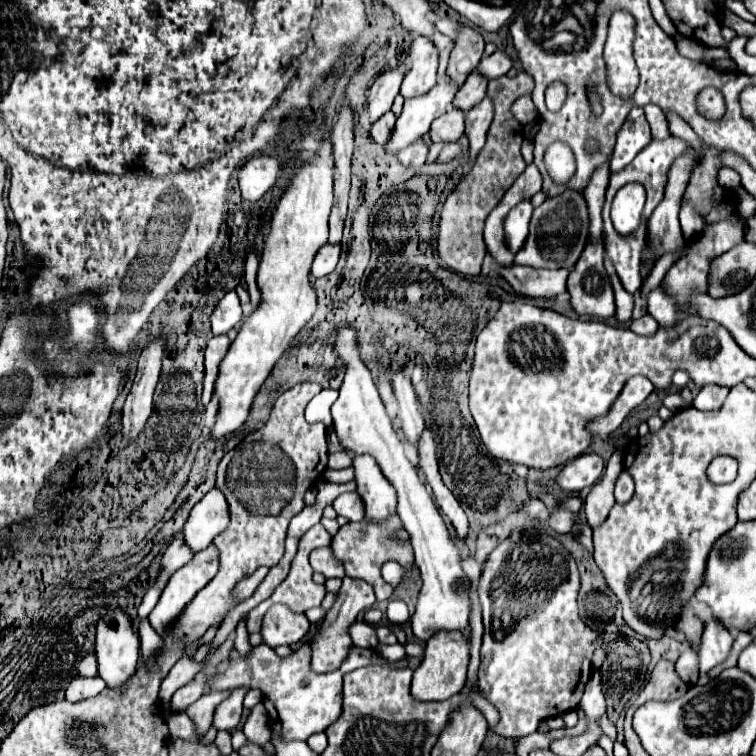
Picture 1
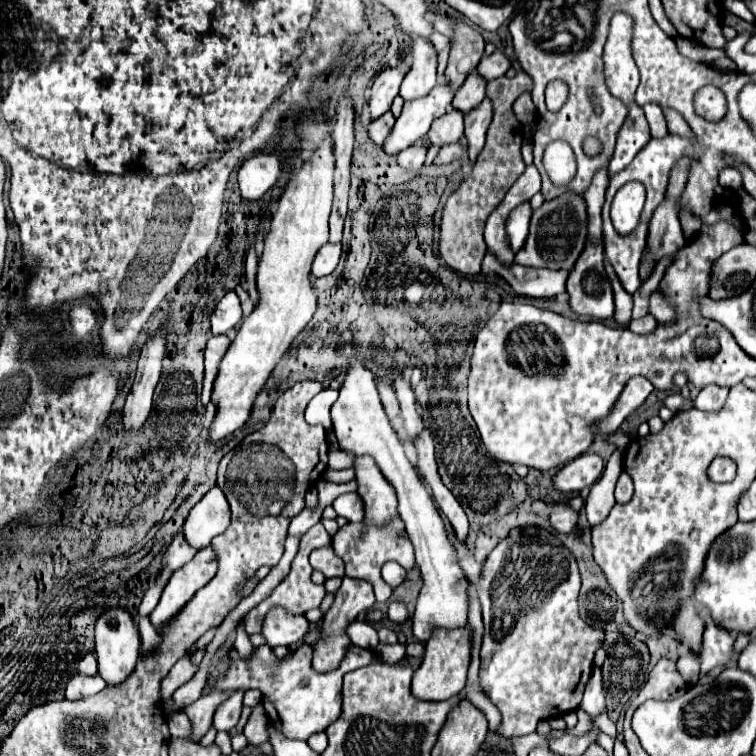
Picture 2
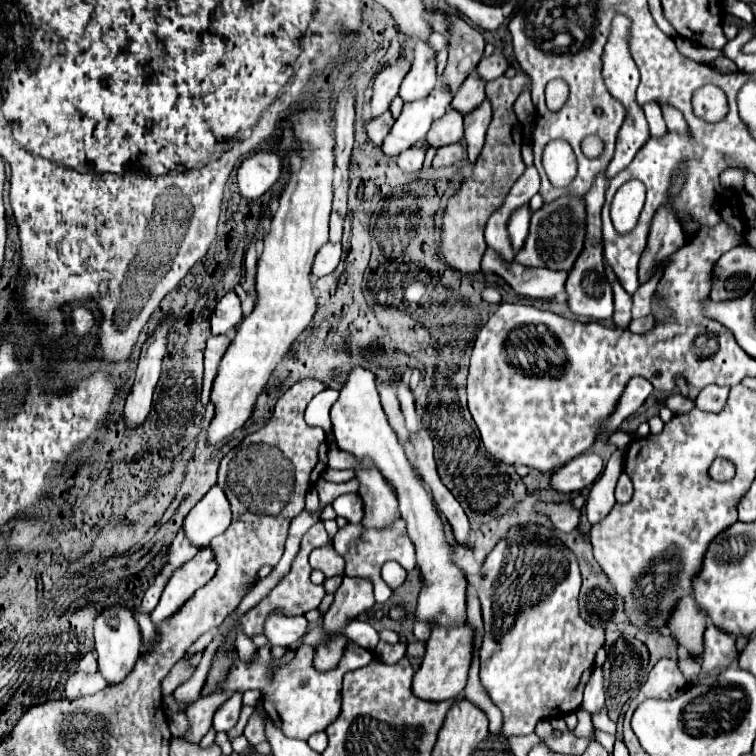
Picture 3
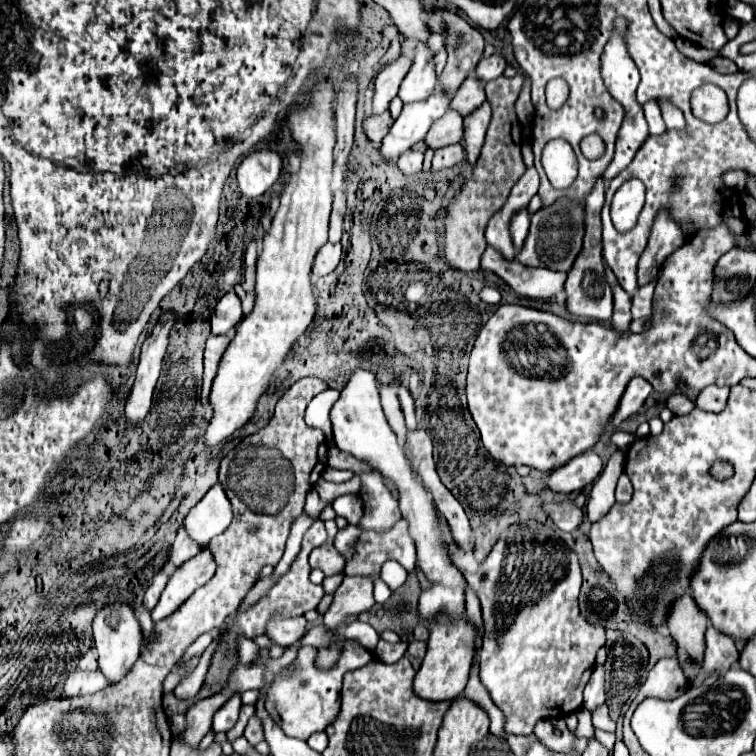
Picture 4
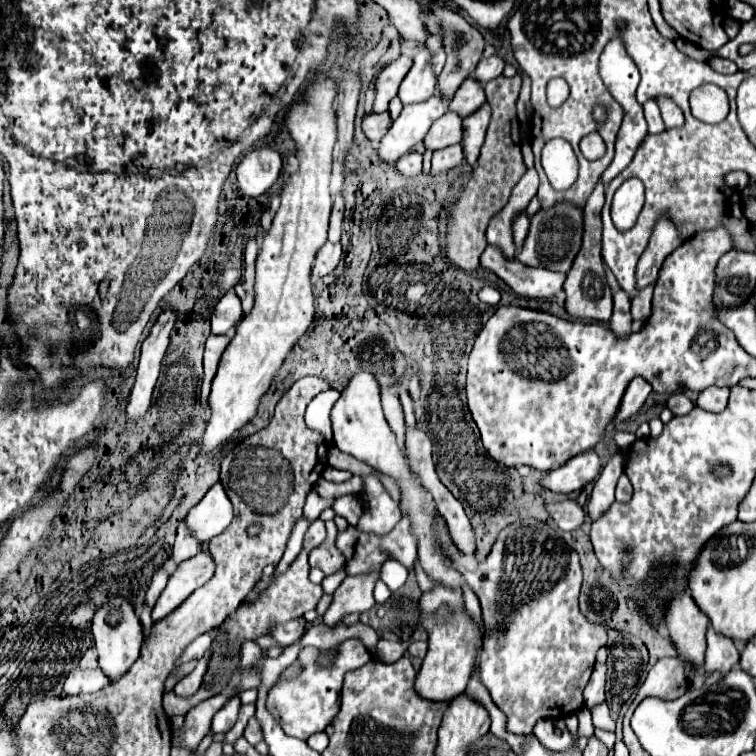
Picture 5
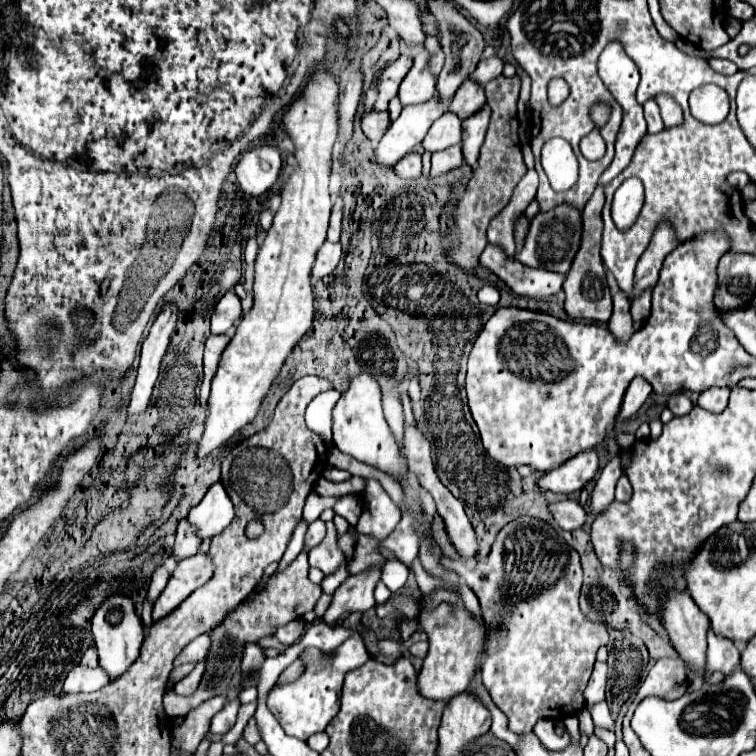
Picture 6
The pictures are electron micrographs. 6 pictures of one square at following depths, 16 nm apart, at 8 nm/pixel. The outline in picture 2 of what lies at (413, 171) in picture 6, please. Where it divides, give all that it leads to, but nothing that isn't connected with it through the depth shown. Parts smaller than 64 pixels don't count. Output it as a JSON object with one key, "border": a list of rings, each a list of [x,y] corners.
{"border":[[[420,142],[420,144],[414,144],[412,148],[406,148],[404,152],[400,152],[398,156],[398,164],[404,168],[404,170],[420,170],[422,164],[424,164],[424,158],[426,158],[426,144]]]}

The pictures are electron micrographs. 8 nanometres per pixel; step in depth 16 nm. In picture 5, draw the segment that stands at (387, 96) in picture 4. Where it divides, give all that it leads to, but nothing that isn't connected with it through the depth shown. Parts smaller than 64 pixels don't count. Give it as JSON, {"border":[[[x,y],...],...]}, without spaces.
{"border":[[[400,56],[396,62],[388,64],[382,74],[376,80],[376,102],[374,102],[374,112],[386,112],[388,102],[398,94],[398,86],[404,80],[412,66],[412,60],[408,56]]]}

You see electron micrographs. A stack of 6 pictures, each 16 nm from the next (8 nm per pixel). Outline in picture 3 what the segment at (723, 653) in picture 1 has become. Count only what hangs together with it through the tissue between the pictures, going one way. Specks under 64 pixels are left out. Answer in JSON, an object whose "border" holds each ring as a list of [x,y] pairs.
{"border":[[[708,622],[706,634],[704,634],[704,654],[702,654],[702,672],[712,672],[716,668],[724,670],[738,658],[736,652],[736,640],[714,628],[712,622]]]}

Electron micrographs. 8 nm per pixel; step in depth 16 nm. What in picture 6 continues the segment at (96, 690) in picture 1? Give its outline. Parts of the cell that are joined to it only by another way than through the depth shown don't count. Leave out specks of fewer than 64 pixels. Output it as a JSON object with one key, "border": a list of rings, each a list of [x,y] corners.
{"border":[[[76,666],[68,672],[64,680],[64,692],[94,692],[110,682],[102,668],[82,668]]]}

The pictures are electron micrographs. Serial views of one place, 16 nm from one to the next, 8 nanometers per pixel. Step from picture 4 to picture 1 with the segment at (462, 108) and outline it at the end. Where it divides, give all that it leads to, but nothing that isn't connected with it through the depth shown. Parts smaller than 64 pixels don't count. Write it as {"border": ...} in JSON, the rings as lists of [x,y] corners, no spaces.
{"border":[[[472,72],[466,82],[460,86],[460,90],[454,96],[454,106],[468,112],[470,108],[474,108],[476,104],[480,104],[480,100],[486,96],[486,84],[488,80],[480,74],[480,72]]]}

